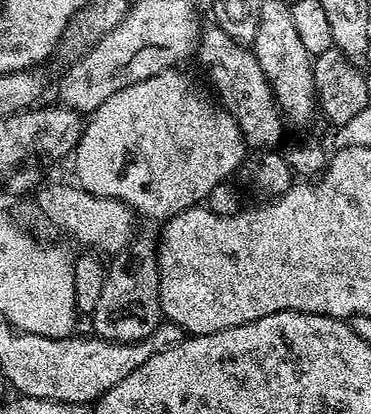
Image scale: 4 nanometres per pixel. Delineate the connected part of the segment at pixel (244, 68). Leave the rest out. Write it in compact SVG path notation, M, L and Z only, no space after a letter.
M209 25L201 30L194 55L195 58L200 58L200 63L212 82L211 90L219 106L229 111L238 129L244 134L245 144L252 149L275 148L276 142L284 135L286 123L276 106L276 98L272 95L268 78L258 65L256 54L247 46L234 42L222 28Z

